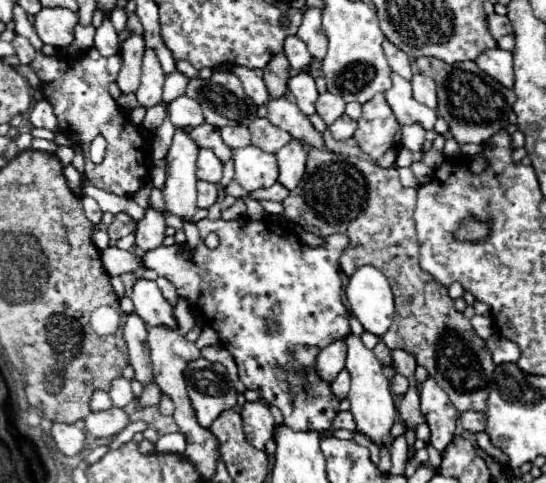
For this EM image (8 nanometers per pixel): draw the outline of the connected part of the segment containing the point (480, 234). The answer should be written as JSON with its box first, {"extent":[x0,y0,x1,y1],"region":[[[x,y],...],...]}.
{"extent":[457,223,487,241],"region":[[[465,223],[457,231],[457,239],[467,239],[467,241],[483,241],[487,235],[487,223]]]}

